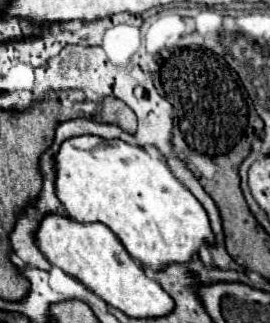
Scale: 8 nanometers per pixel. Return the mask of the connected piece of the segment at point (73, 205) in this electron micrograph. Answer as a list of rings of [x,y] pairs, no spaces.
[[[82,134],[60,144],[54,156],[54,188],[66,212],[78,222],[102,222],[124,244],[128,254],[150,270],[160,270],[170,262],[188,262],[198,254],[204,242],[212,242],[212,230],[202,204],[176,180],[170,168],[144,148],[128,144],[120,138],[102,138],[96,134]]]

